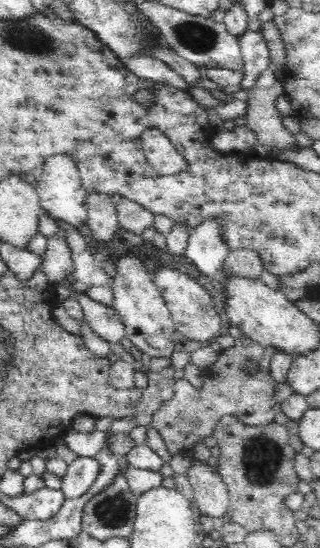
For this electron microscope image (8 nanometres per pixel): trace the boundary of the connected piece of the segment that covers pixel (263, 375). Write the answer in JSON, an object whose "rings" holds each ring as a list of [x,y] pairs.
{"rings":[[[242,335],[235,338],[233,347],[225,349],[219,355],[219,358],[210,367],[207,367],[200,392],[197,392],[195,385],[189,383],[183,377],[175,380],[175,394],[171,397],[171,400],[165,401],[163,406],[153,414],[150,422],[150,426],[161,433],[169,452],[177,454],[177,452],[193,450],[194,445],[213,435],[214,426],[227,414],[232,414],[251,426],[271,424],[275,414],[282,411],[282,404],[279,404],[277,398],[275,398],[277,382],[270,375],[271,371],[269,370],[271,359],[277,351],[278,349],[275,346],[262,345],[252,338]]]}

